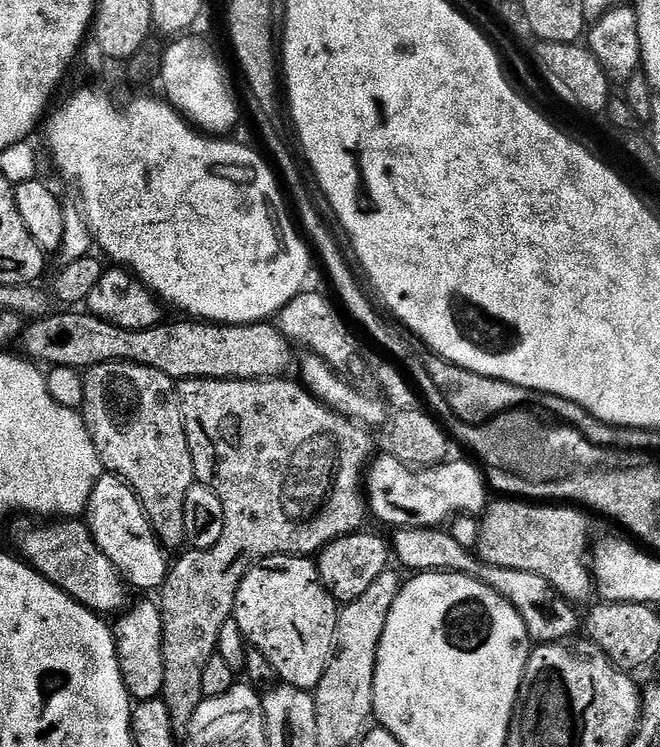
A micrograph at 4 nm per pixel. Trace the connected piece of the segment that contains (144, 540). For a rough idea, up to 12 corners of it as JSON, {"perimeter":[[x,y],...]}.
{"perimeter":[[104,474],[86,520],[131,587],[156,590],[170,567],[140,499]]}

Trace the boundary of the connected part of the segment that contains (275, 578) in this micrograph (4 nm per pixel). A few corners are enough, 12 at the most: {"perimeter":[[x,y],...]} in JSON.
{"perimeter":[[249,568],[236,620],[283,683],[314,690],[337,613],[319,579]]}

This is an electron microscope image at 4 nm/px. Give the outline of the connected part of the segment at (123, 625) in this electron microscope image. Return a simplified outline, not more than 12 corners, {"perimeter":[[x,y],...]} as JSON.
{"perimeter":[[144,600],[114,624],[133,701],[164,690],[160,605]]}

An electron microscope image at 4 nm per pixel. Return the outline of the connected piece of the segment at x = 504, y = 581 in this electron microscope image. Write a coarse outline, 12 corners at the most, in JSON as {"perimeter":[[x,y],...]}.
{"perimeter":[[402,528],[392,550],[412,572],[474,576],[521,613],[529,637],[555,643],[568,623],[544,609],[538,574],[495,567],[440,528]]}

